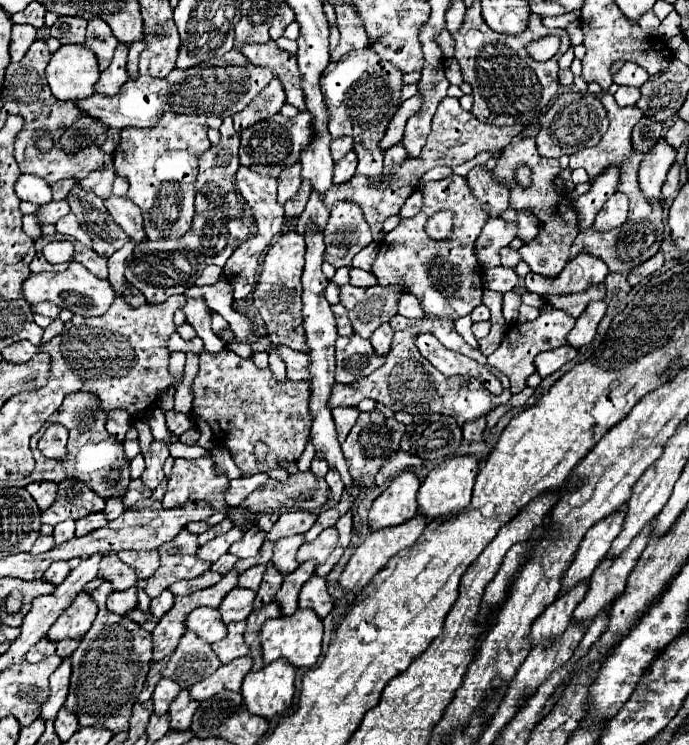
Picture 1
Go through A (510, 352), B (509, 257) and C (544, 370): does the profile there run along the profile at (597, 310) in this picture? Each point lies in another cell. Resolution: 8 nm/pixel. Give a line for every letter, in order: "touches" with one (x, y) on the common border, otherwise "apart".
A: touches (569, 331)
B: apart
C: touches (571, 346)

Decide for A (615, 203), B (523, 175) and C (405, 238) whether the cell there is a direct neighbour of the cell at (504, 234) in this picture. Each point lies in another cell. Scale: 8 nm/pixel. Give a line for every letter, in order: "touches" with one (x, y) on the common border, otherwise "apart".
A: apart
B: apart
C: touches (474, 244)

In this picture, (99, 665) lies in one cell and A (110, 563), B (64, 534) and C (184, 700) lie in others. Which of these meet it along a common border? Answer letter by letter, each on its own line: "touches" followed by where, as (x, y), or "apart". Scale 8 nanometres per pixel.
A: touches (111, 583)
B: apart
C: apart

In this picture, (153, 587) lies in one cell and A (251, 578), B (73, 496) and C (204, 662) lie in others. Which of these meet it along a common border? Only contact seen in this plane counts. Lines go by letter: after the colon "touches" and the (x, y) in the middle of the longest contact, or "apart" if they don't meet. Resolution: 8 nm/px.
A: apart
B: apart
C: apart

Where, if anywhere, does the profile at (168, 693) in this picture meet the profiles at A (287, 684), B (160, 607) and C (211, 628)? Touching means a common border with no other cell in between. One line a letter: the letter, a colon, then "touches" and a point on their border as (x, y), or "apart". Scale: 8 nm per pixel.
A: apart
B: apart
C: apart

